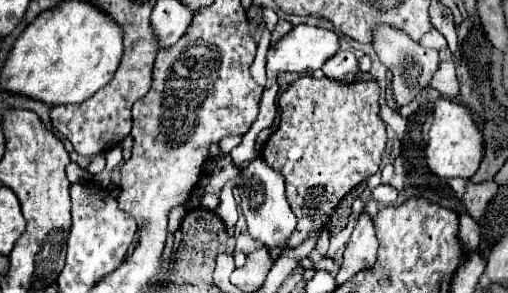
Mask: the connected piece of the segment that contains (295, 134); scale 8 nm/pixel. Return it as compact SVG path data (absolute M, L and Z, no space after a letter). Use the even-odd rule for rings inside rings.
M300 76L278 96L280 108L280 124L278 130L266 140L262 148L264 162L280 172L286 178L286 196L292 212L298 218L298 226L294 236L290 236L288 246L296 248L310 234L322 232L322 228L330 222L334 208L340 200L362 180L370 178L378 172L382 164L382 156L386 152L386 124L380 118L380 84L376 80L360 80L360 82L340 82L332 78L316 80L312 76Z

